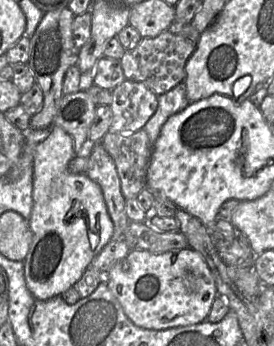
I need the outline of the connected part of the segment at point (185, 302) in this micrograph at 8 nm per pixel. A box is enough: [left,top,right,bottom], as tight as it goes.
[103,248,218,330]

